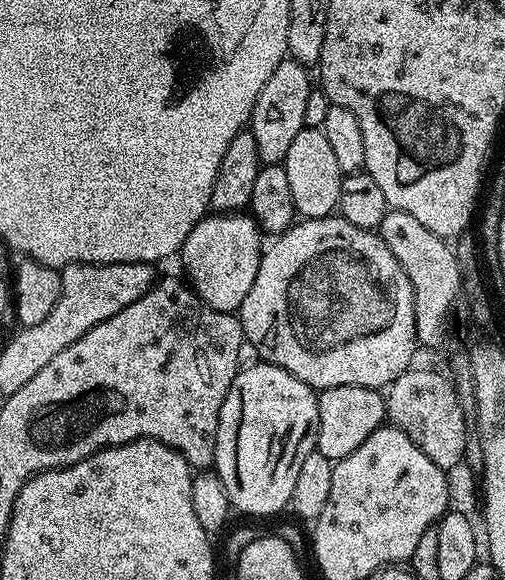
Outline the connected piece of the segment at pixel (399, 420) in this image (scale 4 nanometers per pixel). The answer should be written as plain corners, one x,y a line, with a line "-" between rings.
410,367
406,369
403,375
399,375
388,386
387,396
385,397
385,411
388,424
395,429
401,429
414,443
441,469
452,471
453,468
460,466
464,462
464,447
467,432
464,425
463,411
460,409
460,401
456,397
456,391
453,389
452,380
443,372
436,373
433,369
417,369

